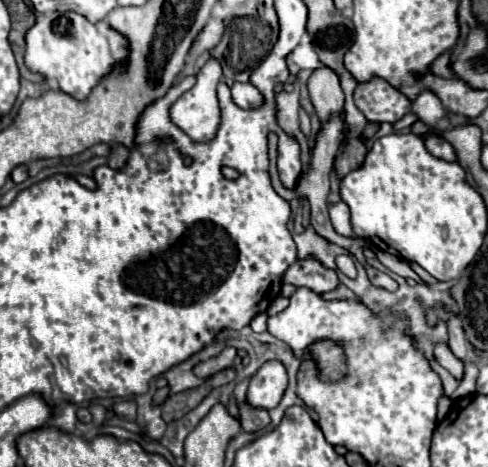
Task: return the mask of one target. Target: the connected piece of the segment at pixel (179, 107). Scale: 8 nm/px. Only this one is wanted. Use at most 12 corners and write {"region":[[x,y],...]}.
{"region":[[218,60],[170,108],[194,142],[210,142],[220,124]]}

